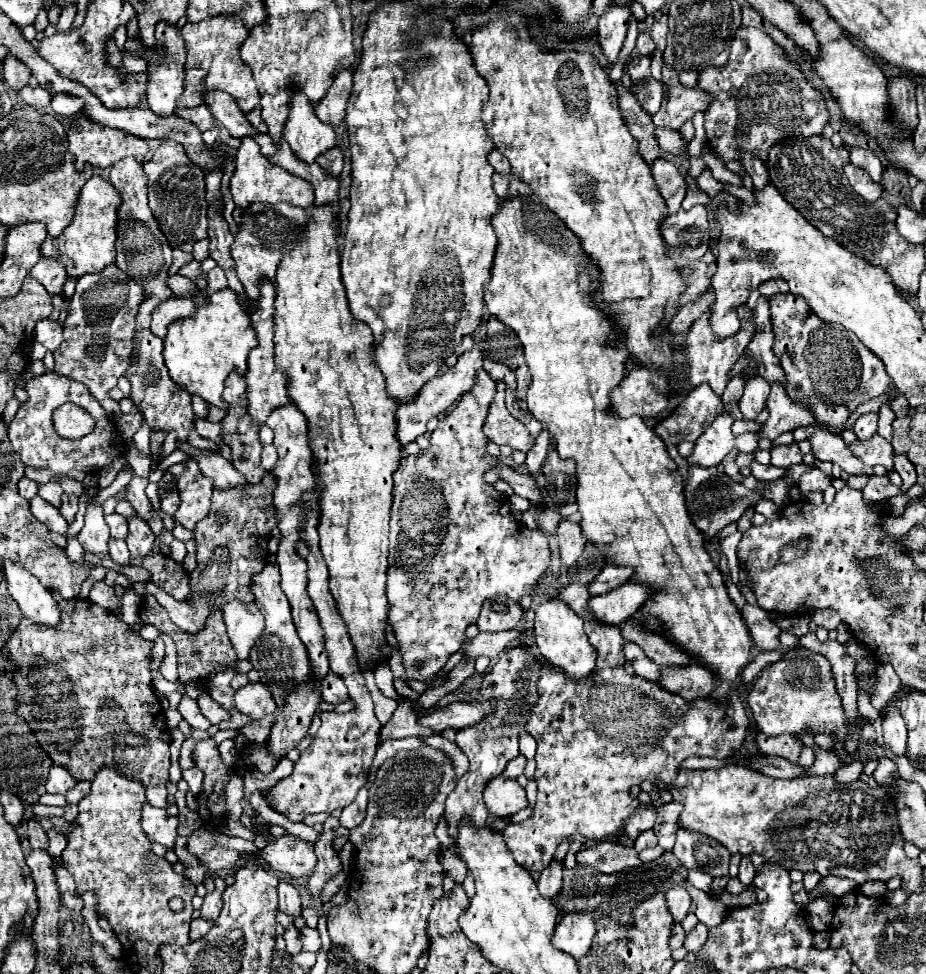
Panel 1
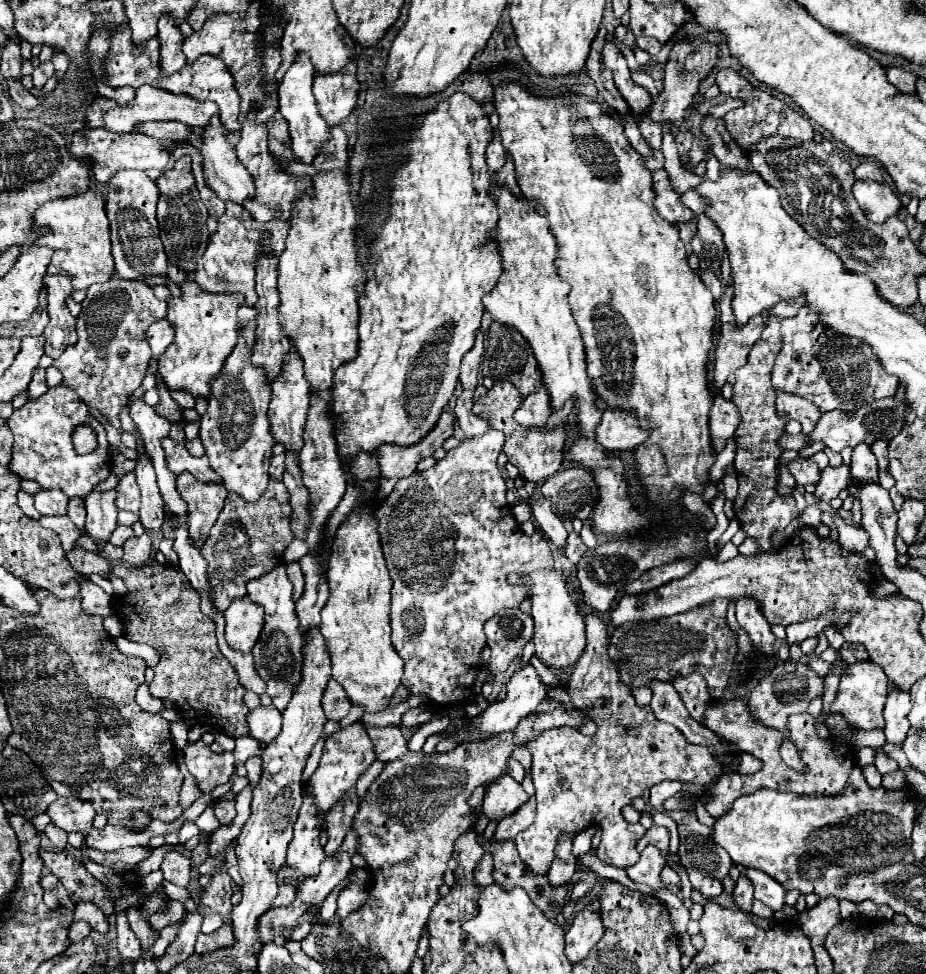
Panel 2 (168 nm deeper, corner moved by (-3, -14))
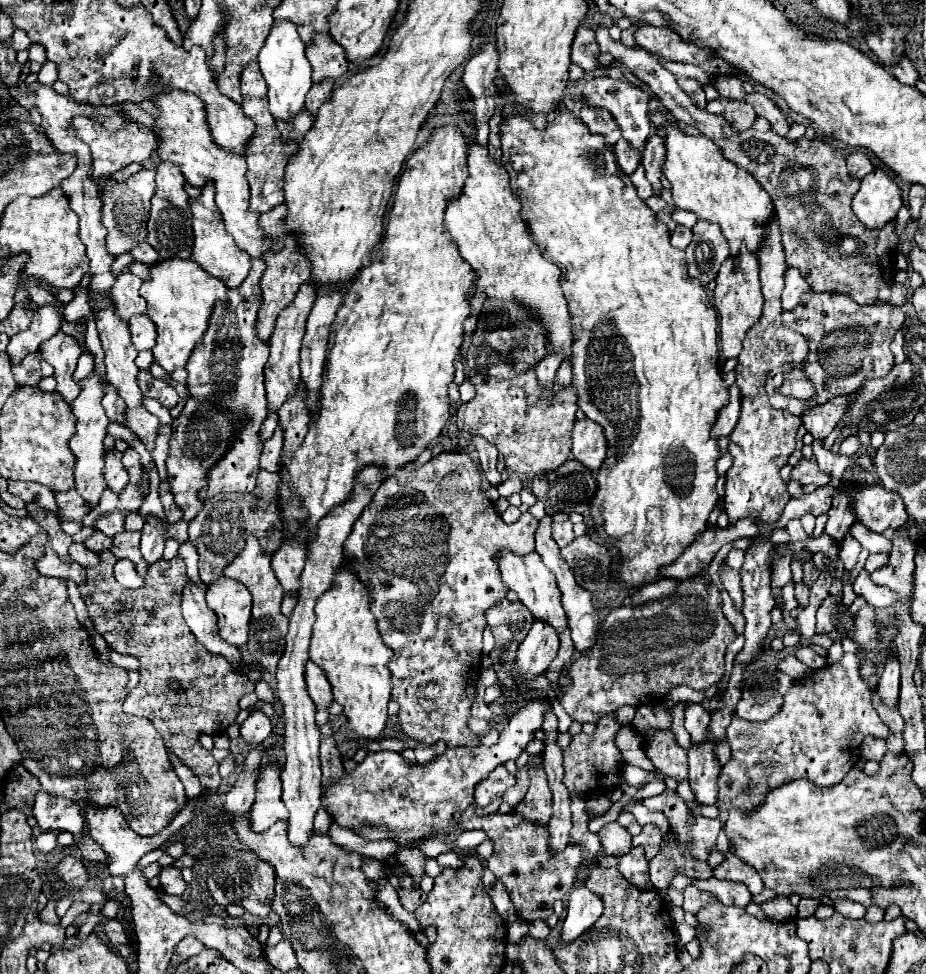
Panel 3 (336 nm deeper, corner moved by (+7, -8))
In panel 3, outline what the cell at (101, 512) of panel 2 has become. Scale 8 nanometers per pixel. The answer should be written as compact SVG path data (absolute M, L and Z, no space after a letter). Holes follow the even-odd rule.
M91 374L87 380L81 382L81 394L73 402L73 414L77 416L77 432L69 440L69 446L71 446L73 454L77 456L77 466L75 466L77 486L75 486L75 490L89 504L91 510L95 510L99 506L99 498L107 488L105 472L103 472L103 468L105 468L103 438L105 438L105 428L109 424L109 418L105 416L105 410L101 406L101 398L103 398L103 390L101 390L95 374Z

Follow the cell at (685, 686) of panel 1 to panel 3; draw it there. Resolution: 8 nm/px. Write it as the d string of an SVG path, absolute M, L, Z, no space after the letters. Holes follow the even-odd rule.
M843 654L843 658L831 666L825 666L821 670L815 670L815 674L809 674L801 680L795 680L791 692L785 694L785 702L781 712L777 716L765 720L765 722L749 722L733 716L731 726L727 728L727 740L733 752L733 760L727 762L717 778L717 808L729 810L729 808L741 808L743 812L751 812L757 804L763 802L765 792L769 788L787 784L791 780L805 778L817 786L833 786L837 784L861 758L859 756L859 744L865 736L877 736L887 738L889 728L881 722L877 710L871 702L871 688L861 680L861 660L857 654Z

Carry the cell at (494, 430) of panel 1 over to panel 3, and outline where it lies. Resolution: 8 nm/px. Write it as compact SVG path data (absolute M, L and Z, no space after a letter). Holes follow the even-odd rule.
M473 372L471 382L475 384L475 398L469 402L463 402L457 408L457 426L467 432L477 432L483 438L487 438L491 444L497 446L497 450L505 456L505 464L509 470L519 474L541 474L551 472L553 468L559 468L571 454L569 440L571 430L575 424L575 412L577 412L577 392L575 388L565 388L557 394L551 394L551 390L541 390L535 380L535 372L519 374L511 380L497 380L489 374Z

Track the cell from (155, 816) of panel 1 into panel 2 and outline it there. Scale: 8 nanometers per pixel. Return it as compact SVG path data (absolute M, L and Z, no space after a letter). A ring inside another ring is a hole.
M169 852L161 864L161 872L167 882L187 888L191 878L191 860L185 858L181 852Z

